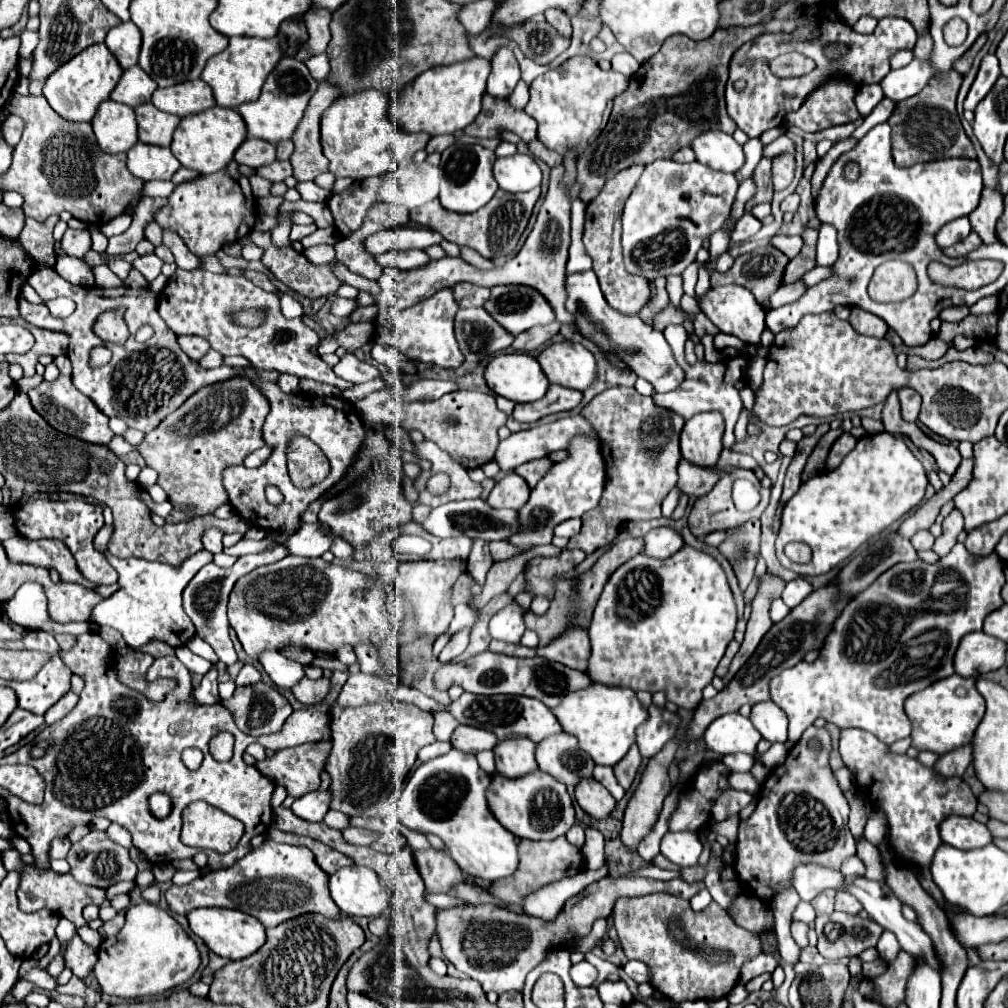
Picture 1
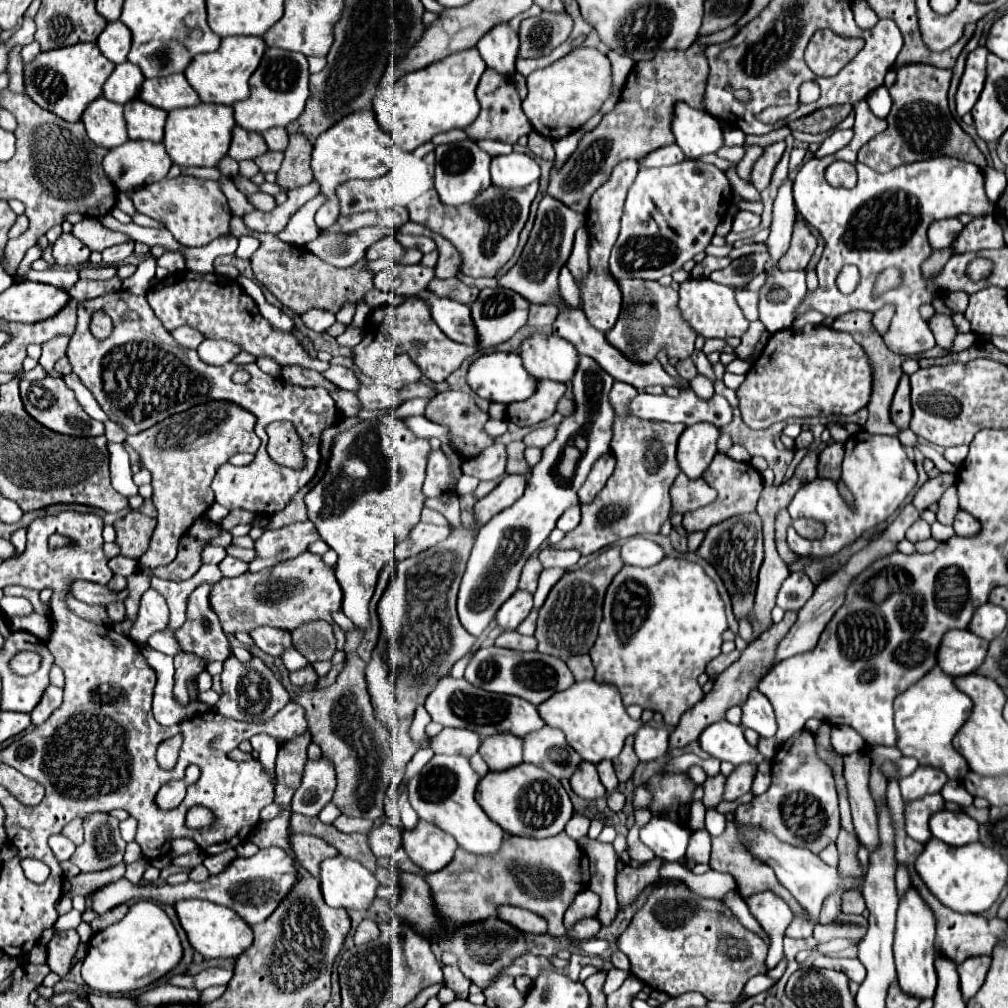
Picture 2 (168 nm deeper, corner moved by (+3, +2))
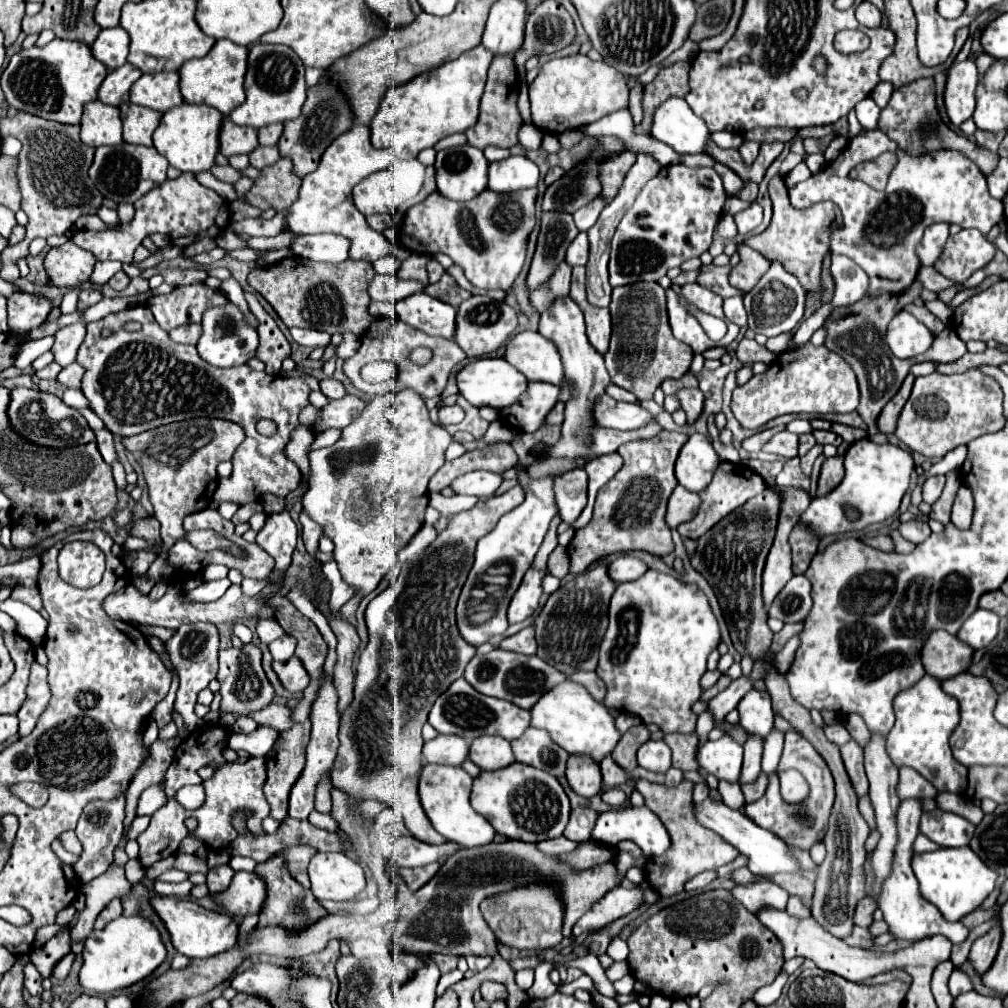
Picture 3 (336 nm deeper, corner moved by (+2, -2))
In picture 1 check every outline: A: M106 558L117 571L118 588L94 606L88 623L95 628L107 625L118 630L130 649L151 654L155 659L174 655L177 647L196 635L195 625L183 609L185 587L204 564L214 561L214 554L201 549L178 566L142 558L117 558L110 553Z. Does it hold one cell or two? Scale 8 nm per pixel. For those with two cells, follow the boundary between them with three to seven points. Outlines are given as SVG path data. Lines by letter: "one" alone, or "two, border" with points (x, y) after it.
A: two, border (175, 648), (158, 638), (153, 638), (134, 649)

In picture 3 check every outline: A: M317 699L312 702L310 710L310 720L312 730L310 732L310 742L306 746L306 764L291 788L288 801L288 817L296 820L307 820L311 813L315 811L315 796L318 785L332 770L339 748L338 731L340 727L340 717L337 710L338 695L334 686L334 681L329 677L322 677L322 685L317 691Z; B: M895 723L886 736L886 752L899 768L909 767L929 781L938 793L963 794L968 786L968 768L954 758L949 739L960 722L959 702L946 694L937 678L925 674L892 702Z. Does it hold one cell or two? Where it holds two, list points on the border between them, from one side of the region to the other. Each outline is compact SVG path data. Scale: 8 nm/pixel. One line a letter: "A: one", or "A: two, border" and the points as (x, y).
A: one
B: one

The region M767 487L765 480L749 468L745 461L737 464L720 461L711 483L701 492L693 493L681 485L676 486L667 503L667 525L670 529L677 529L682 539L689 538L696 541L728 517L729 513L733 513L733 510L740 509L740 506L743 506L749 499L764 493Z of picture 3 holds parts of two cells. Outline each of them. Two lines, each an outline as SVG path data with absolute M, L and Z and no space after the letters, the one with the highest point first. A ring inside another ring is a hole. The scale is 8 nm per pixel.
M720 461L711 479L711 483L698 493L701 498L701 506L697 515L689 522L680 524L676 529L679 531L680 536L682 536L682 539L689 538L696 541L698 538L704 537L708 530L713 529L713 526L718 525L720 521L728 517L729 513L733 513L733 510L740 509L740 506L743 506L749 499L764 493L767 487L765 480L757 472L749 468L745 461L737 464Z
M676 486L667 503L666 522L670 529L676 529L680 524L689 522L697 515L701 506L698 493L689 492L683 486Z

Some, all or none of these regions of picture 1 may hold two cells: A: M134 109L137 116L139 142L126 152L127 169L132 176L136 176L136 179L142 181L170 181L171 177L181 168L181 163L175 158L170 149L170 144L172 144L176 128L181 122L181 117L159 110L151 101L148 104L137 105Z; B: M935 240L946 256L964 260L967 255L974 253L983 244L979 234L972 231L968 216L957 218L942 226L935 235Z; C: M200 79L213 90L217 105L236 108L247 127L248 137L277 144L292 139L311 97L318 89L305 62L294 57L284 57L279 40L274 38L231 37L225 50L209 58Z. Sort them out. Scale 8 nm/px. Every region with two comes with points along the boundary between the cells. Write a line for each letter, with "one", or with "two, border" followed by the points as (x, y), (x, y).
A: two, border (139, 142), (154, 144), (169, 147)
B: two, border (971, 230), (963, 239), (943, 249)
C: two, border (284, 57), (268, 74), (258, 96), (251, 101), (241, 103), (236, 108)

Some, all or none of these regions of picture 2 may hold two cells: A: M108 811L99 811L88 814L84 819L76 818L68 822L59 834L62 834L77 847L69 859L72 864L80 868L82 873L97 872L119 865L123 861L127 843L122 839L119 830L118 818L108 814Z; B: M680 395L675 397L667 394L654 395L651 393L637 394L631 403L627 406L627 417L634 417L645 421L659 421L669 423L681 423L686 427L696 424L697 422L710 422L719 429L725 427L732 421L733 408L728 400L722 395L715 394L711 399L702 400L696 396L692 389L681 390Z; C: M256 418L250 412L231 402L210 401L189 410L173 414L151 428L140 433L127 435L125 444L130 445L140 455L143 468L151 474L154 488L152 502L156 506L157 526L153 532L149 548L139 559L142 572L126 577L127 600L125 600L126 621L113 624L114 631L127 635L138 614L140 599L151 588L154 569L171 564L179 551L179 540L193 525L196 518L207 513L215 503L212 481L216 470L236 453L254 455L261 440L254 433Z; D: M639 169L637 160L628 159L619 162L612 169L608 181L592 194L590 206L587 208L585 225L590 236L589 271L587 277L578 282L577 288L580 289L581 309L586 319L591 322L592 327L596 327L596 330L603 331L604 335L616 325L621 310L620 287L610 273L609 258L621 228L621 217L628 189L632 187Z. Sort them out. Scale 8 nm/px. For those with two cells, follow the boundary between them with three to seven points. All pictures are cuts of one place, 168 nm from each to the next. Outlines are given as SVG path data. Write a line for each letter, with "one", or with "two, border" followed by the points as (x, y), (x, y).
A: two, border (82, 820), (82, 840), (77, 847)
B: one
C: one
D: one

